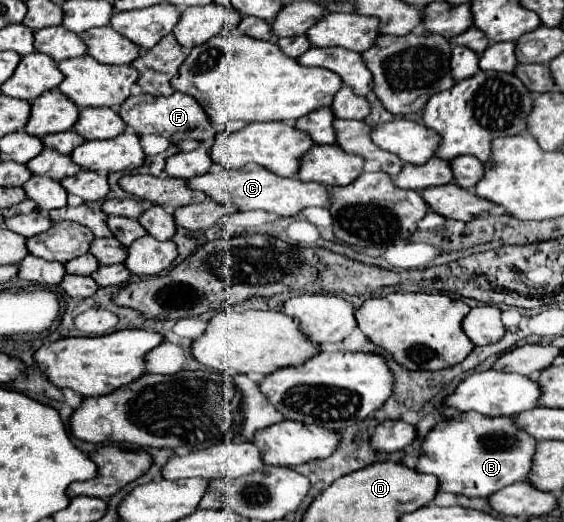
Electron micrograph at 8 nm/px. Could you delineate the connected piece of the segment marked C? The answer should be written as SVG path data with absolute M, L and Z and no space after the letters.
M248 163L240 169L222 169L220 173L206 173L200 177L192 177L192 179L188 179L188 187L206 193L212 201L226 205L228 209L232 209L232 207L236 211L260 209L260 211L276 213L280 217L292 217L312 205L328 207L328 199L330 199L330 187L326 187L326 185L302 183L296 177L284 179L284 177L278 177L278 175L266 171L264 167L258 167L256 163Z

